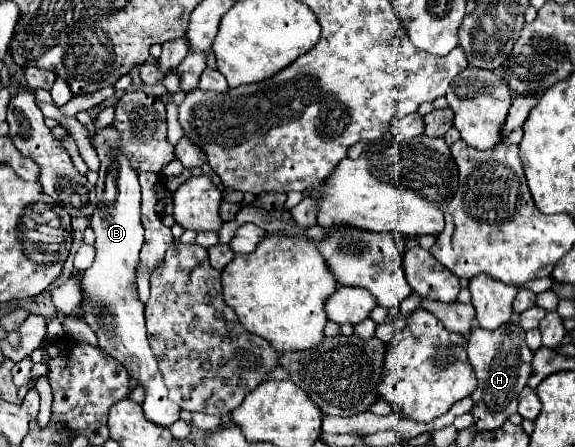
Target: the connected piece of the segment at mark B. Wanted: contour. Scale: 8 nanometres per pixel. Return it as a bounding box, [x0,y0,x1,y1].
[82,126,180,426]

